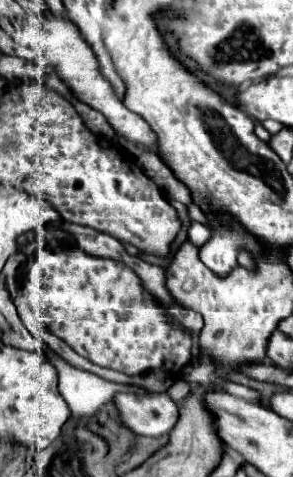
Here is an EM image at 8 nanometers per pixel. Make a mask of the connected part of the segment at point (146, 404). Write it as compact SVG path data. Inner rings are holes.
M120 391L112 401L118 409L118 423L136 435L166 435L180 417L178 405L170 399L168 393L136 395Z

